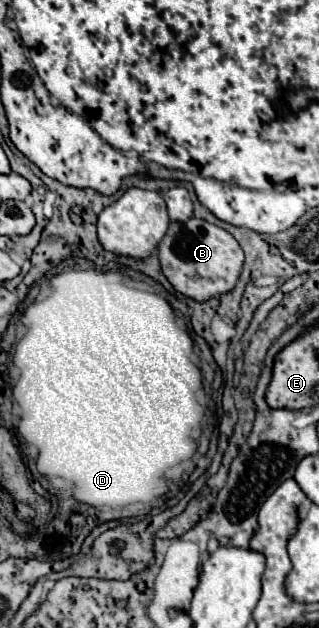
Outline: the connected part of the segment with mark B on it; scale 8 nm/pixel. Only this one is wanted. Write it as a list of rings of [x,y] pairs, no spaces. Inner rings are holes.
[[[181,186],[171,188],[163,194],[163,198],[167,202],[171,220],[175,220],[169,224],[169,230],[159,244],[159,260],[161,260],[161,270],[165,278],[171,282],[171,286],[179,294],[193,298],[197,302],[219,298],[231,292],[243,268],[243,250],[237,244],[237,240],[219,226],[213,226],[199,218],[191,218],[193,204],[185,188]]]

